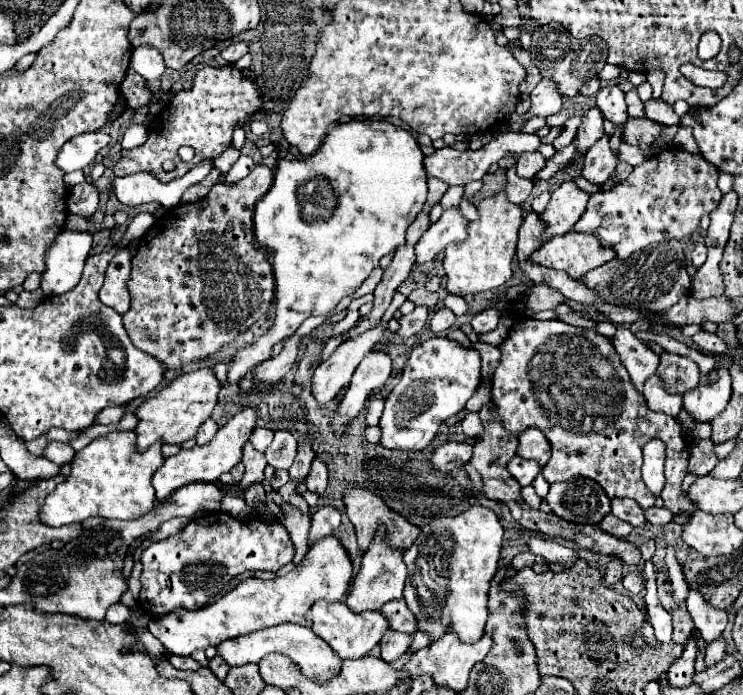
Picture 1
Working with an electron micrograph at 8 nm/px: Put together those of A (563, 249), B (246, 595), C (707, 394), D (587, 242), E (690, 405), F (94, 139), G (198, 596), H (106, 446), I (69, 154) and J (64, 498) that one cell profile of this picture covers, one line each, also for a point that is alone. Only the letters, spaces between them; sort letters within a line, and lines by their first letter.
A D
B
C E
F I
G
H J

